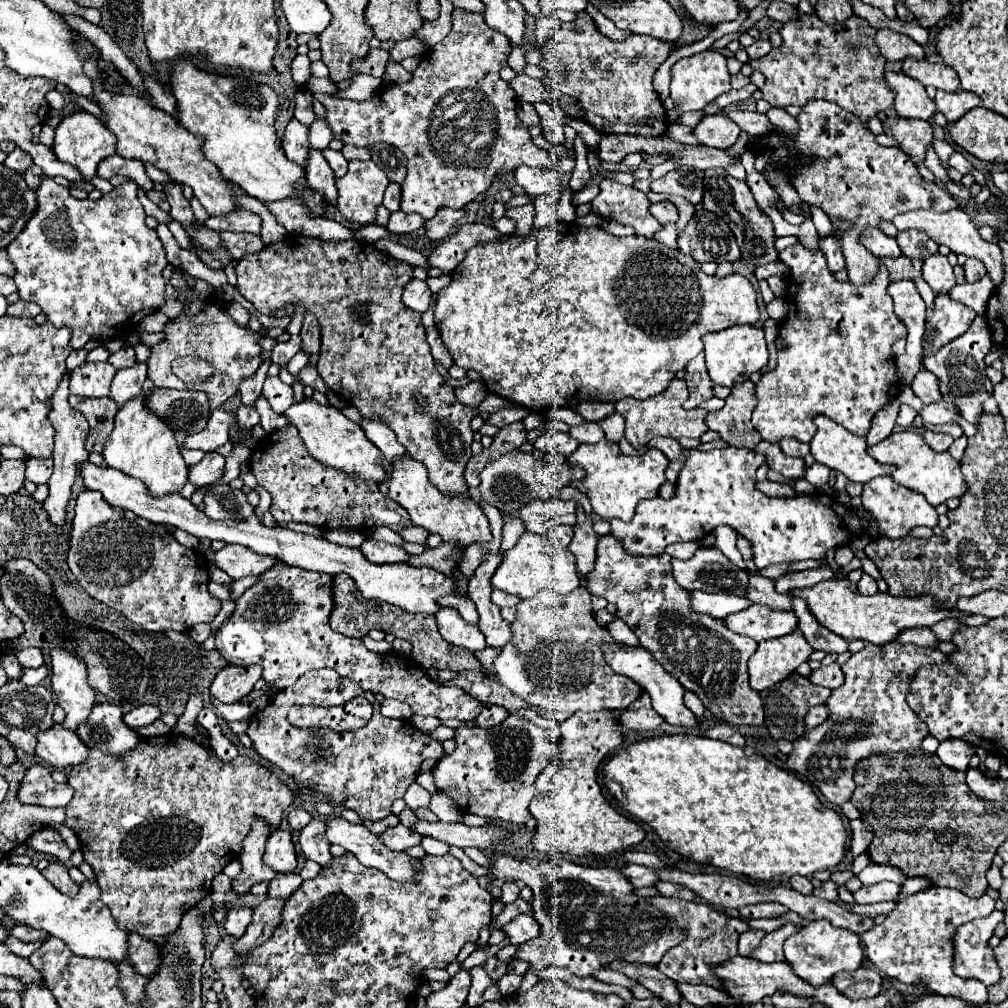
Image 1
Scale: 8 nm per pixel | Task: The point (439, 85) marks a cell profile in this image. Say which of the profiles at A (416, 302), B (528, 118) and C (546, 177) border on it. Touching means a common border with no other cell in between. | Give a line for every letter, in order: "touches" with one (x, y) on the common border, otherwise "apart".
A: apart
B: touches (518, 116)
C: touches (536, 167)

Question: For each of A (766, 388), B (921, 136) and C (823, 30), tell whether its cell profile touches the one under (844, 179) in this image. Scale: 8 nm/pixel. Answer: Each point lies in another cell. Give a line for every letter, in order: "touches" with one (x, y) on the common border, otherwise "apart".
A: touches (865, 283)
B: touches (908, 155)
C: touches (836, 105)

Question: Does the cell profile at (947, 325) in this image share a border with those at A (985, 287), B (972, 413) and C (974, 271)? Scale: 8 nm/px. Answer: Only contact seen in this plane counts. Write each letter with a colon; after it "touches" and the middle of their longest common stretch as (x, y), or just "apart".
A: touches (962, 303)
B: touches (952, 339)
C: apart

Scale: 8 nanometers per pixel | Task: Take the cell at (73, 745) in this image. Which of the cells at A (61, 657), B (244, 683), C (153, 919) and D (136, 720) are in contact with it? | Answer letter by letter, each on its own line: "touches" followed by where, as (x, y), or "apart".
A: touches (67, 729)
B: apart
C: touches (81, 763)
D: apart

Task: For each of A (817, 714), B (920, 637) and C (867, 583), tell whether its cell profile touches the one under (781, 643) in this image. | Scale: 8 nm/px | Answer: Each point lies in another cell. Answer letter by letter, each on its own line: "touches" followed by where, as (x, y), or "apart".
A: apart
B: apart
C: apart

